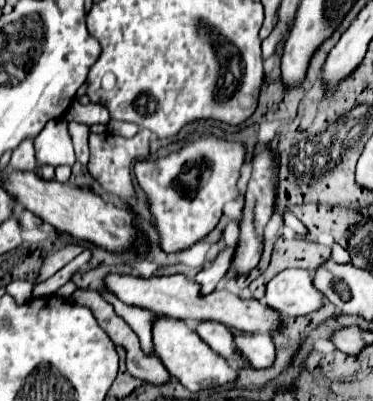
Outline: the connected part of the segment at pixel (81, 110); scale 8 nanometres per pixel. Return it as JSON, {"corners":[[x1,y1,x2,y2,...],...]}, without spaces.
{"corners":[[73,101,65,119,67,121,77,121,77,123,83,123,83,125,93,125,93,123,107,125,111,117,109,117,109,111,107,111,105,105,95,105,95,103,81,105,81,103]]}

